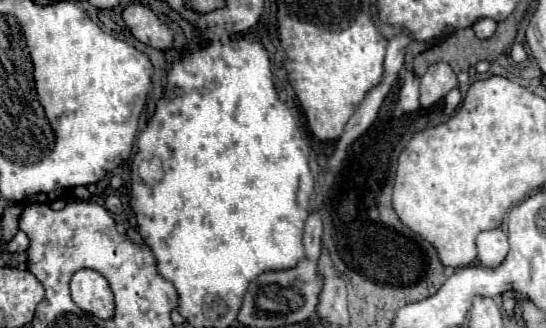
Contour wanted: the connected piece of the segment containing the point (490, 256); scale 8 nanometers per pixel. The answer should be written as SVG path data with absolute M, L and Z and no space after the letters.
M491 229L491 231L479 233L477 235L477 249L479 249L477 259L481 261L481 265L491 267L491 269L499 267L509 251L507 233L503 229Z

